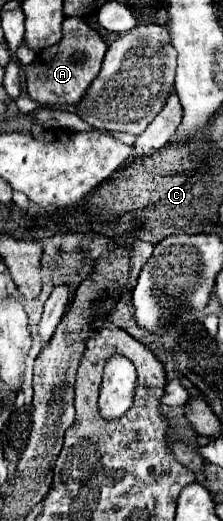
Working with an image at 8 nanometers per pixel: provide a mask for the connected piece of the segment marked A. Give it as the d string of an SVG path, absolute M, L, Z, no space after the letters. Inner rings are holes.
M66 18L62 26L64 26L62 40L38 52L32 64L22 66L28 94L40 104L72 106L80 96L84 96L96 72L100 72L100 64L108 50L108 44L104 42L104 38L94 28L90 28L82 18Z

